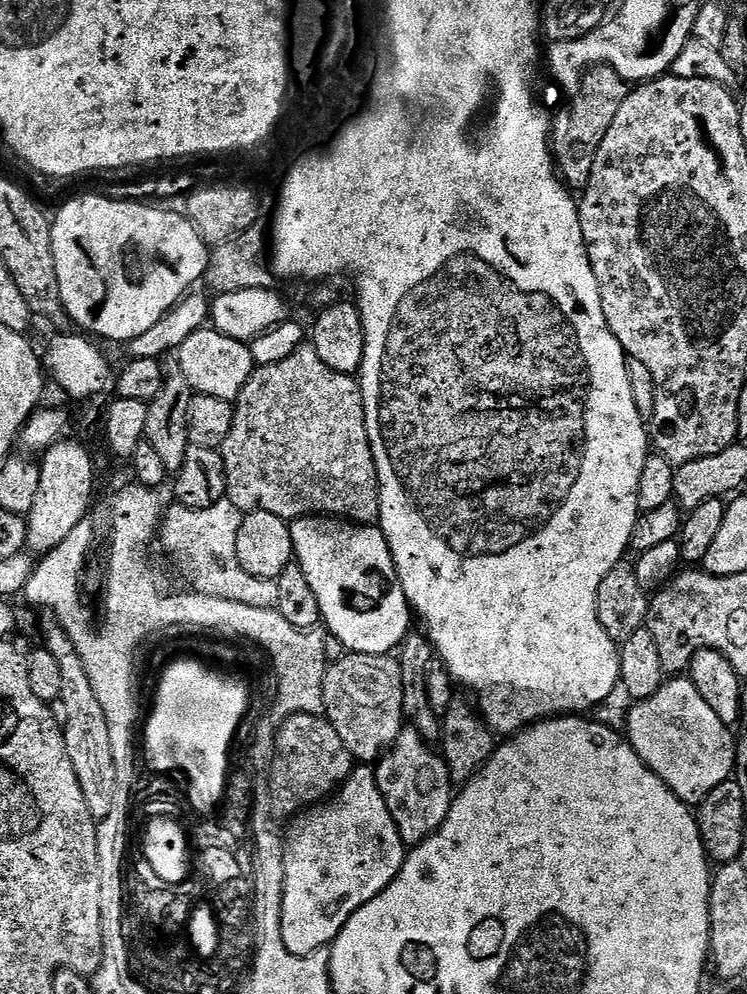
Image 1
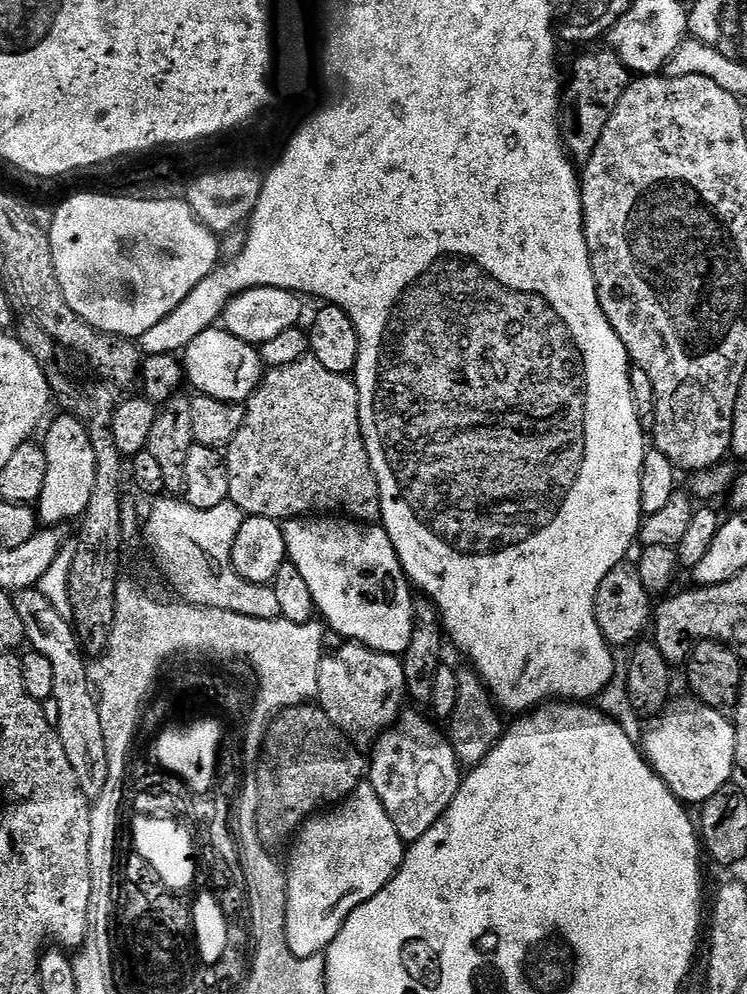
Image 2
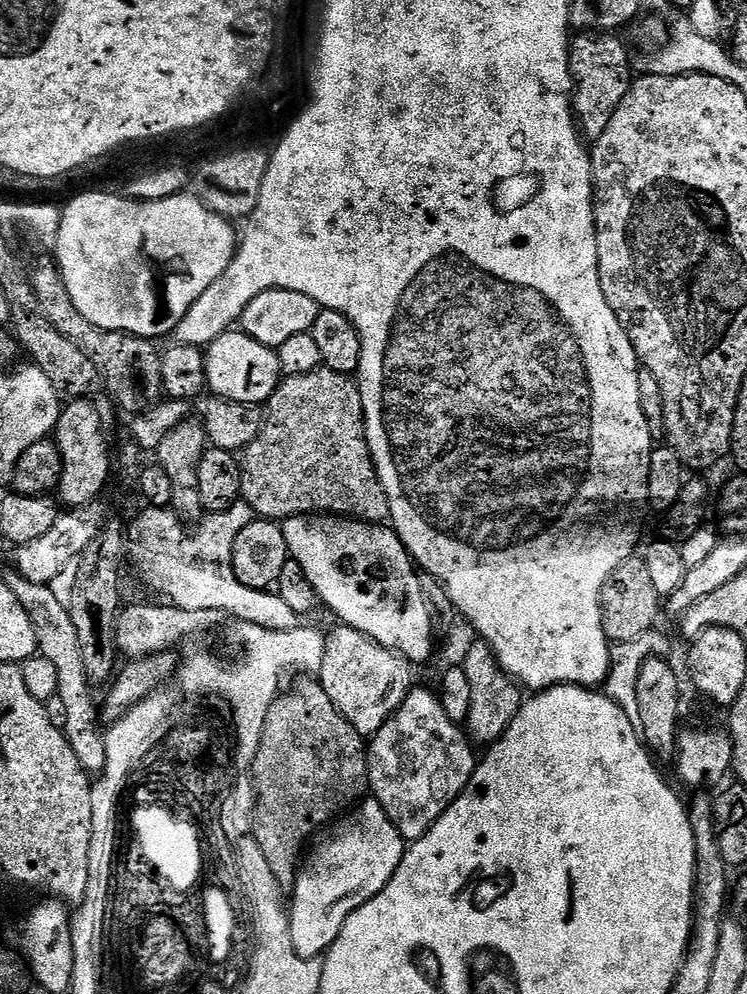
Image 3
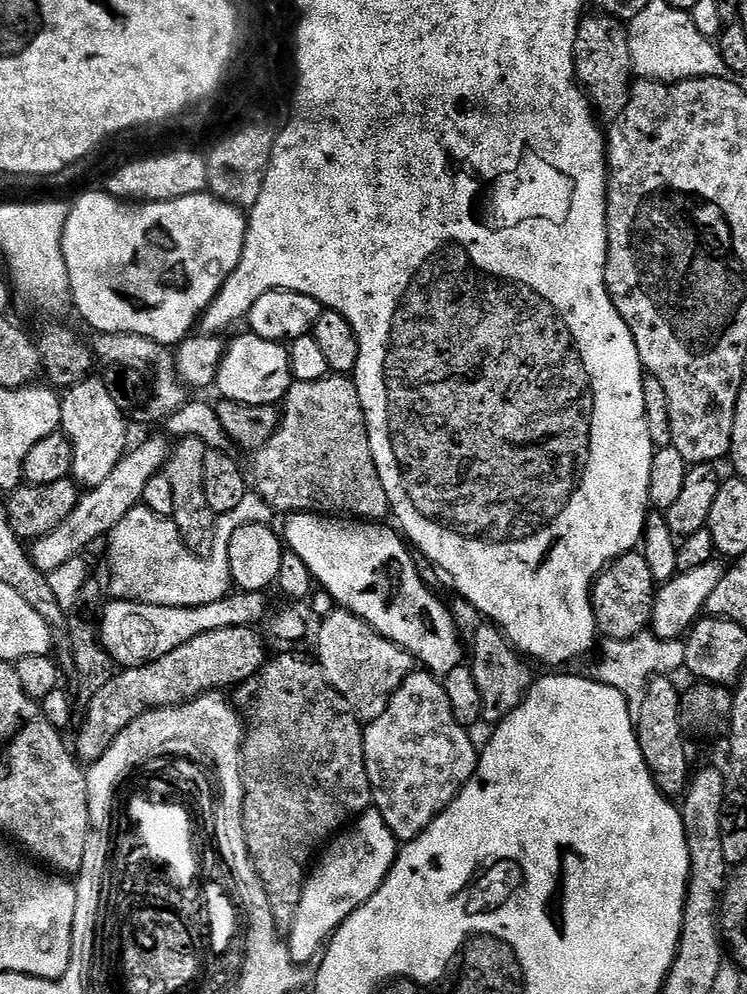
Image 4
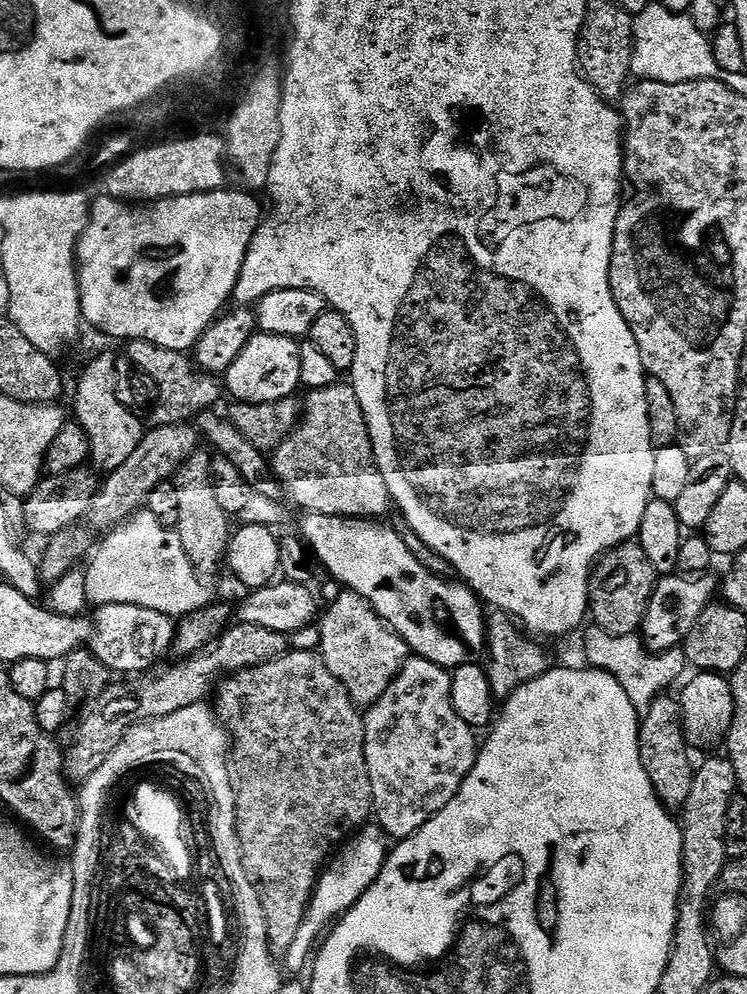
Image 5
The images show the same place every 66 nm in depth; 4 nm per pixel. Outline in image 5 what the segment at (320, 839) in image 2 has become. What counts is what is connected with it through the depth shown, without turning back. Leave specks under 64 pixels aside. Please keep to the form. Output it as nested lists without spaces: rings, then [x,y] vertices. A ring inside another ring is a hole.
[[[365,826],[359,829],[329,859],[324,871],[319,873],[316,888],[312,891],[312,901],[308,904],[308,913],[302,922],[302,930],[298,930],[298,935],[294,938],[294,943],[286,954],[290,971],[300,972],[304,967],[305,971],[309,967],[310,957],[313,955],[322,933],[333,921],[350,911],[358,902],[358,898],[362,898],[362,894],[366,894],[366,890],[370,890],[370,886],[374,886],[389,851],[390,840],[384,835],[383,830],[379,826]]]

